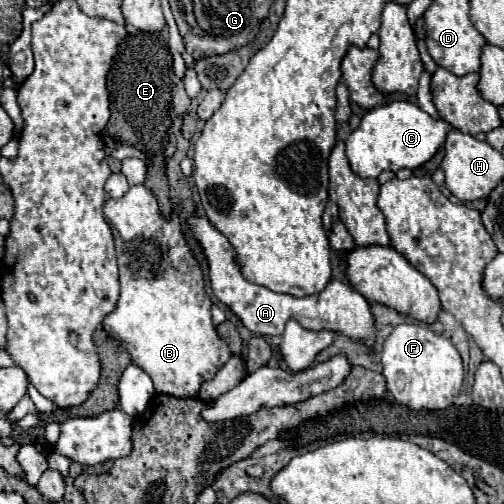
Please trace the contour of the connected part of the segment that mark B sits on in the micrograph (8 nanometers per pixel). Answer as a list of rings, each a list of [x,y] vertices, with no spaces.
[[[138,184],[130,186],[130,190],[118,200],[108,198],[104,202],[104,218],[114,232],[120,266],[120,296],[116,308],[104,318],[104,330],[128,346],[126,350],[132,356],[132,362],[152,378],[156,392],[178,398],[196,396],[202,382],[212,380],[214,374],[228,362],[230,350],[212,324],[212,300],[204,292],[202,270],[184,240],[180,216],[174,212],[166,224],[160,216],[154,194],[146,186]]]

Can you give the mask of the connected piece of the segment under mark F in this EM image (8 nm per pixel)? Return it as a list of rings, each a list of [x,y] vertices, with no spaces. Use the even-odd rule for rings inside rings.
[[[398,324],[382,348],[382,374],[398,404],[412,410],[444,410],[452,404],[464,382],[462,358],[442,334],[422,324]]]

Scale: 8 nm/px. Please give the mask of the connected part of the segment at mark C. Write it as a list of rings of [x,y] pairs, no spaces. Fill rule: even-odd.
[[[394,100],[384,106],[372,108],[346,140],[346,156],[352,170],[362,178],[378,178],[380,172],[400,168],[418,168],[428,162],[444,144],[450,126],[442,118],[432,118],[418,104]]]

